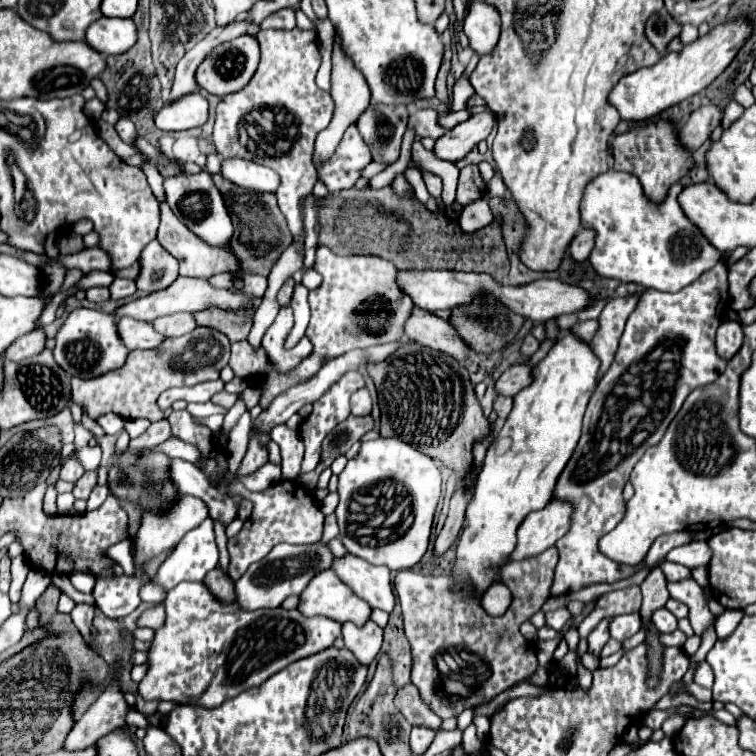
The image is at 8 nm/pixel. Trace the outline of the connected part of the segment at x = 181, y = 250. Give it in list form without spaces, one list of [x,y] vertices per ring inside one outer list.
[[[166,200],[160,202],[158,240],[160,240],[160,244],[180,262],[180,274],[182,274],[182,276],[210,278],[210,276],[214,276],[214,274],[218,274],[218,272],[240,270],[240,268],[238,268],[238,260],[234,260],[234,252],[230,252],[230,250],[226,250],[226,252],[214,252],[212,248],[206,248],[206,244],[202,244],[202,240],[198,240],[198,236],[194,236],[194,232],[190,232],[190,230],[178,220],[178,216],[170,210],[170,206],[168,206]]]

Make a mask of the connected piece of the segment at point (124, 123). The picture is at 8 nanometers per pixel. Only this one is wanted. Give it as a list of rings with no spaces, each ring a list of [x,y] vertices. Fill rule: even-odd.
[[[120,118],[120,122],[116,124],[116,130],[118,130],[118,134],[120,134],[120,138],[126,142],[126,144],[130,144],[130,146],[134,146],[136,148],[136,128],[134,128],[134,124],[130,122],[130,120],[126,120],[126,118]]]

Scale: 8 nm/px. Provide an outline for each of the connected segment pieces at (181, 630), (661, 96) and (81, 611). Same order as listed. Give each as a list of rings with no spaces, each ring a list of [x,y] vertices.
[[[182,582],[166,596],[166,624],[156,630],[148,650],[150,668],[140,682],[140,696],[214,708],[288,664],[332,646],[338,636],[340,622],[330,618],[306,618],[282,608],[242,612],[236,604],[218,604],[202,582]]]
[[[744,20],[716,26],[706,36],[700,36],[696,42],[686,44],[682,52],[670,52],[658,64],[640,68],[636,72],[624,76],[612,88],[608,100],[614,108],[618,108],[620,120],[626,120],[626,122],[650,120],[650,118],[658,116],[660,112],[664,112],[666,108],[680,104],[682,100],[704,90],[734,60],[736,52],[740,50],[744,40],[750,36],[750,32],[752,32],[752,28]]]
[[[76,604],[76,608],[70,612],[74,626],[80,630],[82,638],[86,644],[94,648],[94,638],[92,638],[92,616],[94,616],[94,606],[92,604]]]

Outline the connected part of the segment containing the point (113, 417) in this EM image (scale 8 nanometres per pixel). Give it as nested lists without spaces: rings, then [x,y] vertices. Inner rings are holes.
[[[104,414],[96,422],[104,428],[106,434],[120,434],[124,430],[126,420],[122,416],[118,416],[118,414]]]

